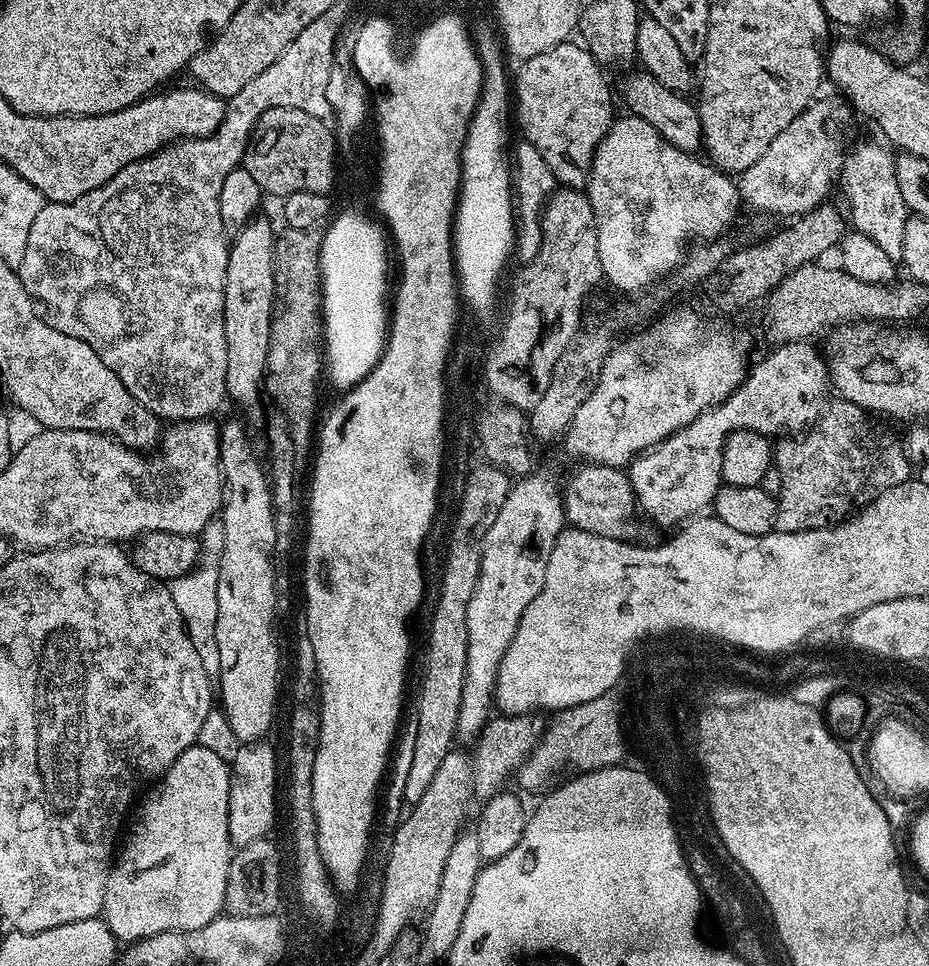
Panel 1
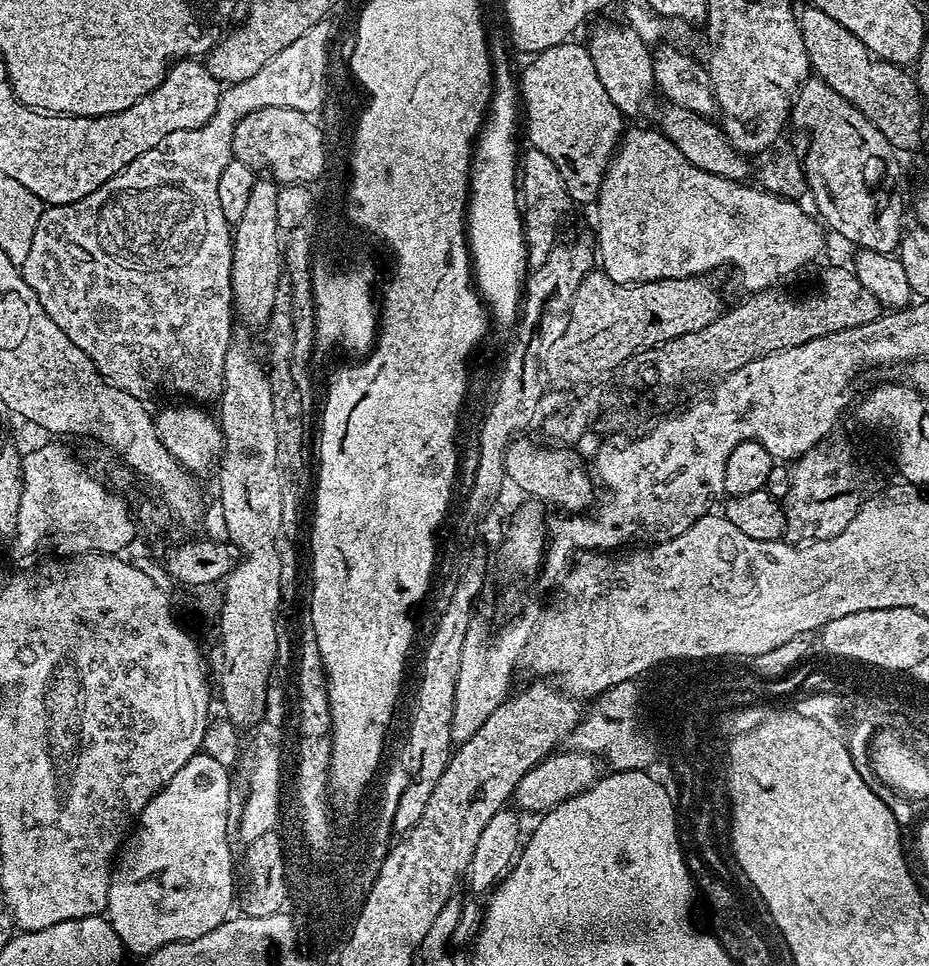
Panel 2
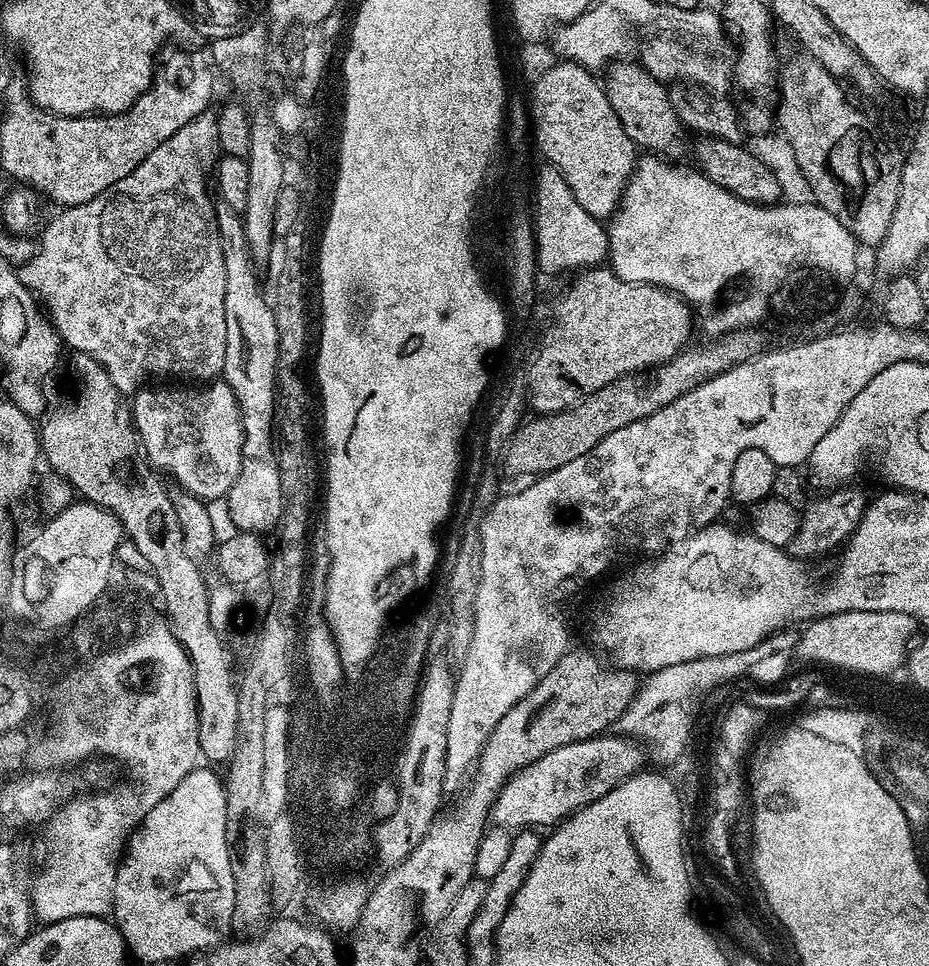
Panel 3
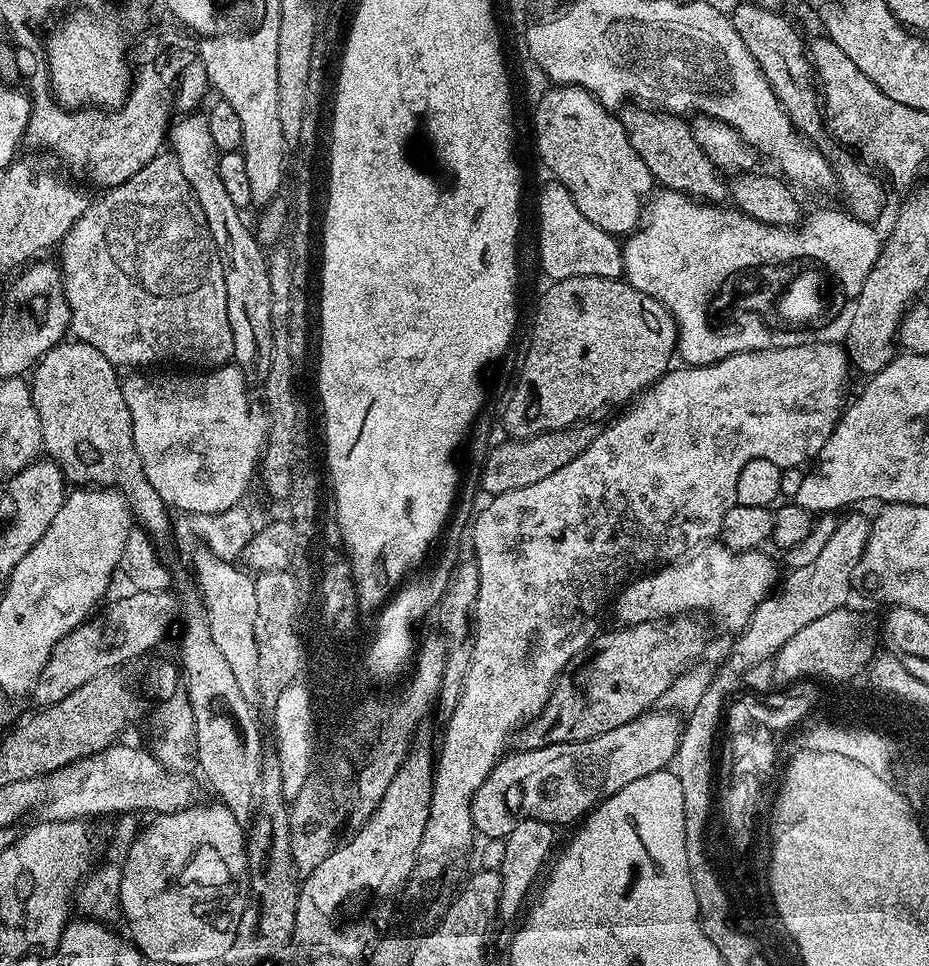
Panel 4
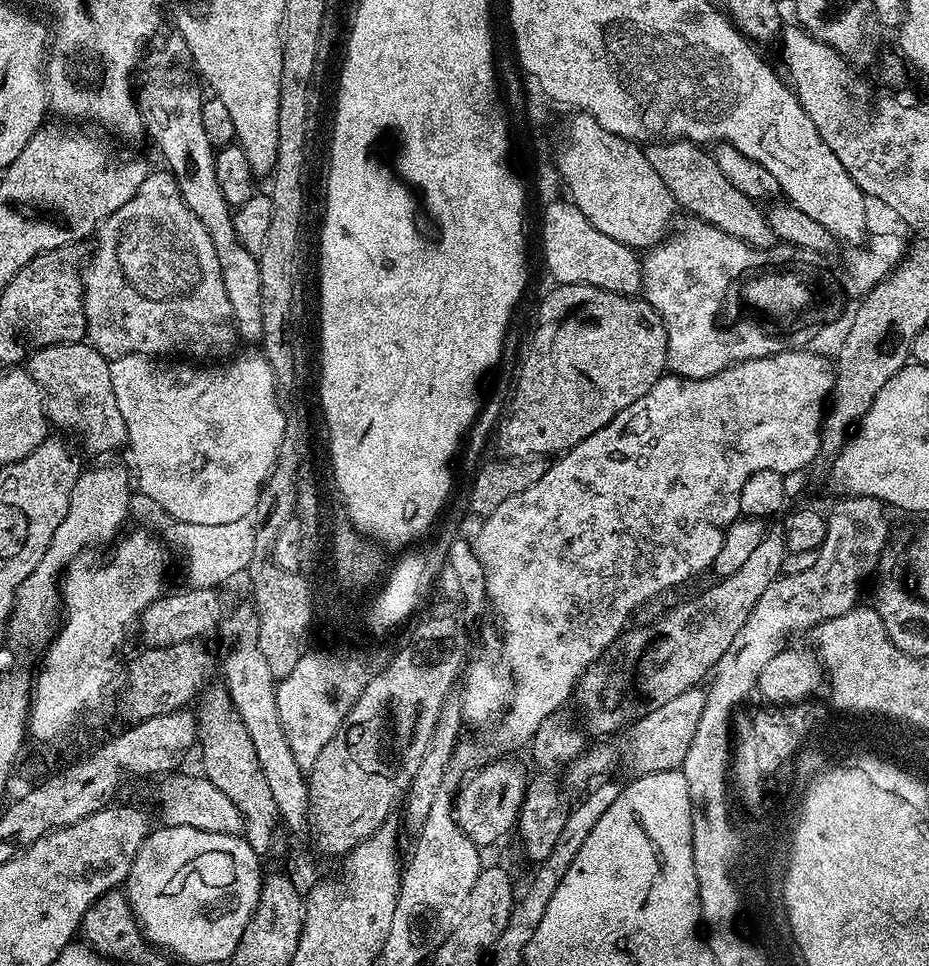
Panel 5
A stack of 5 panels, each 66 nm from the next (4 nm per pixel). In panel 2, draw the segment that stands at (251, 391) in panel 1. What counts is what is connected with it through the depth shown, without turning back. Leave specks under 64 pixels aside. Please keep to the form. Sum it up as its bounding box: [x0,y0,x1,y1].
[232,178,282,329]

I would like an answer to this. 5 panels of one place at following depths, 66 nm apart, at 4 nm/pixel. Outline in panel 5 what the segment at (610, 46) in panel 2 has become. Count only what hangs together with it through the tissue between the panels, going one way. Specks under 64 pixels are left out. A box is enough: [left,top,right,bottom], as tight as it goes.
[646,139,778,250]

